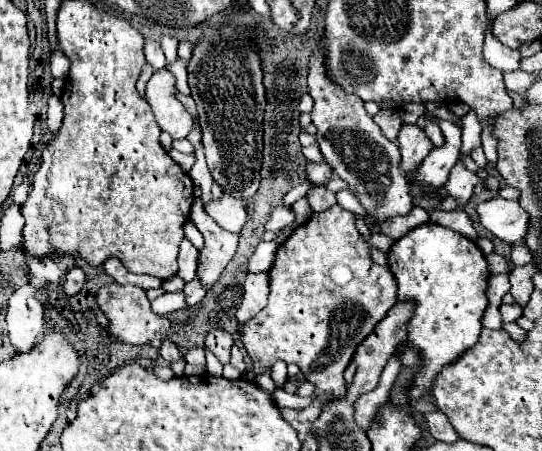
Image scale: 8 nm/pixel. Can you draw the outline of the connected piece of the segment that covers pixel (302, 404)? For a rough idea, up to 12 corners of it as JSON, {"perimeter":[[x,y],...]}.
{"perimeter":[[277,389],[273,398],[279,408],[305,408],[315,400],[328,400],[328,394],[309,397],[291,395]]}

